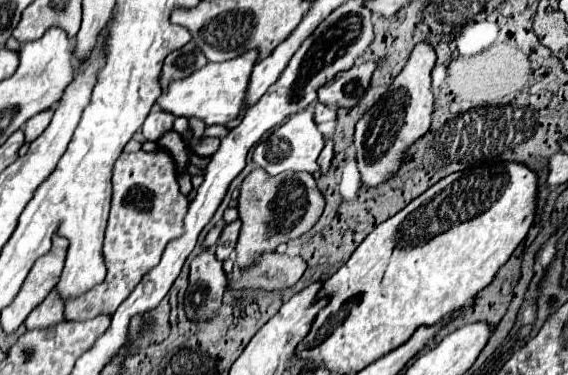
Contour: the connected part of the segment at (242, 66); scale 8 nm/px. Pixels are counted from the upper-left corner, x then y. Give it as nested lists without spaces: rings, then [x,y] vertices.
[[[249,50],[233,60],[225,60],[221,64],[207,64],[199,68],[195,74],[171,82],[169,90],[157,98],[157,106],[163,112],[173,114],[175,118],[199,118],[207,126],[211,124],[227,124],[239,116],[243,110],[245,90],[249,82],[249,74],[253,70],[253,64],[257,60],[257,52]]]

